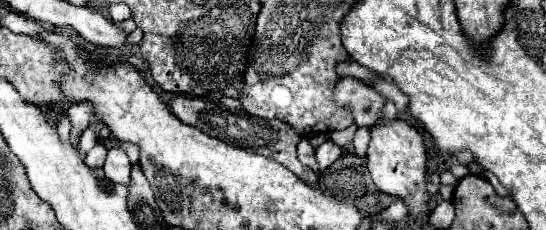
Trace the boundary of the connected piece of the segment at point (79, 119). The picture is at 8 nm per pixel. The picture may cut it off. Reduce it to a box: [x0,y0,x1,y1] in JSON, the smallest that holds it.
[67,103,93,146]

